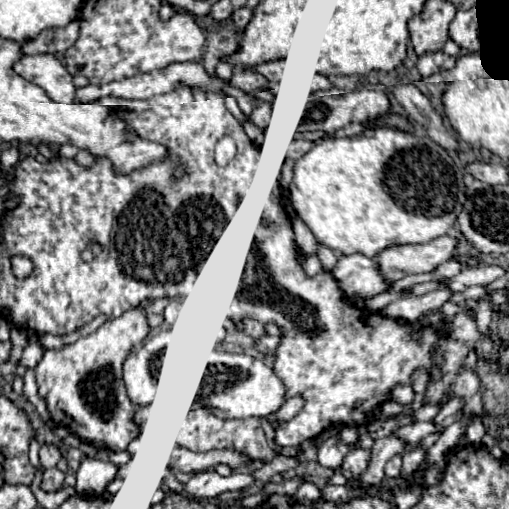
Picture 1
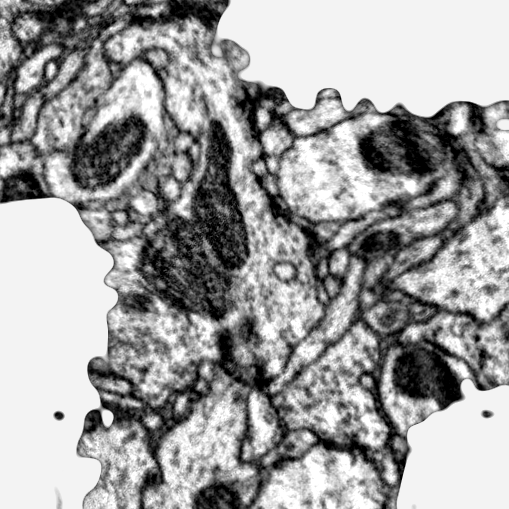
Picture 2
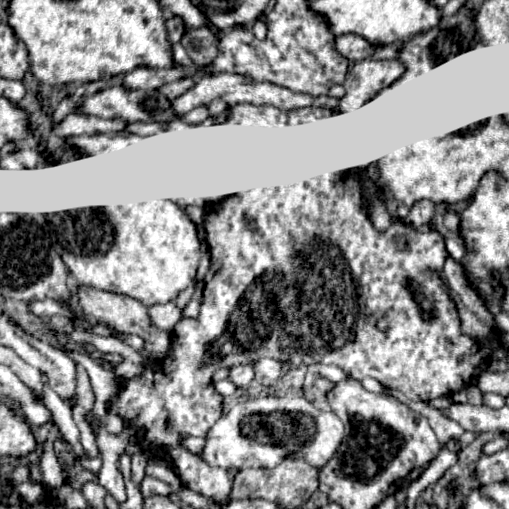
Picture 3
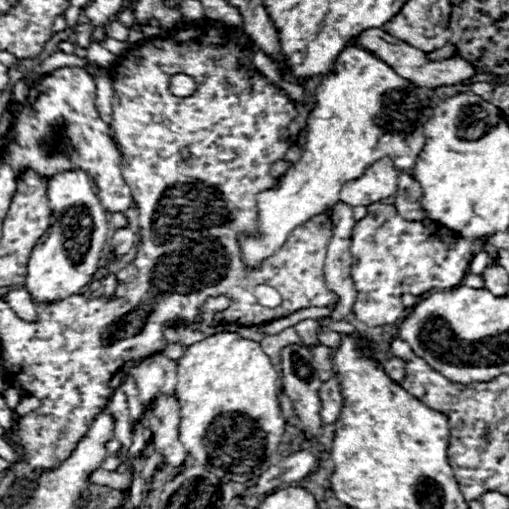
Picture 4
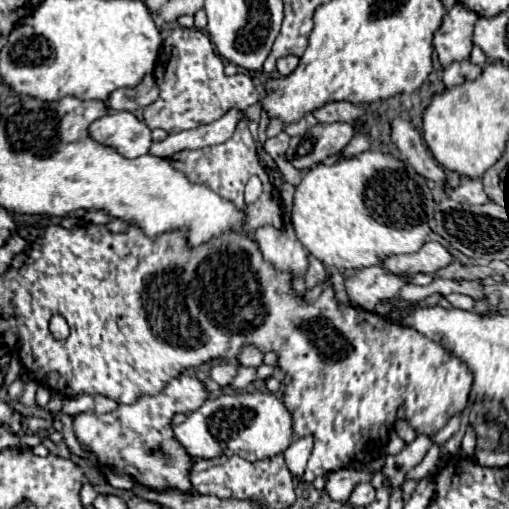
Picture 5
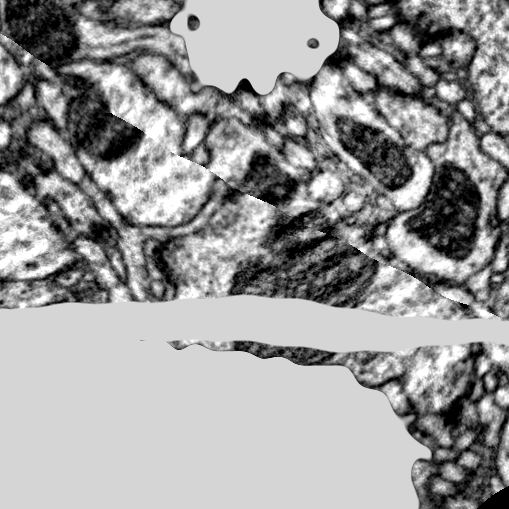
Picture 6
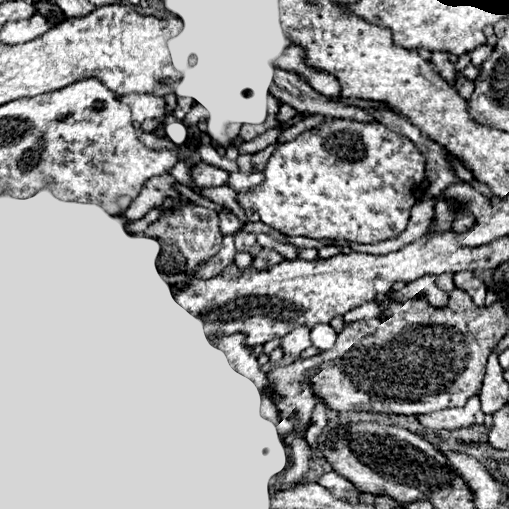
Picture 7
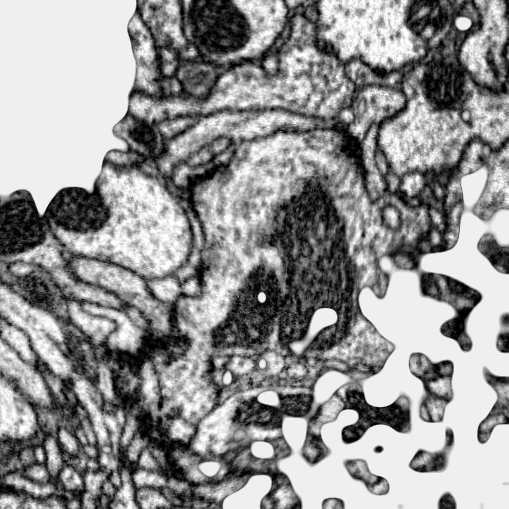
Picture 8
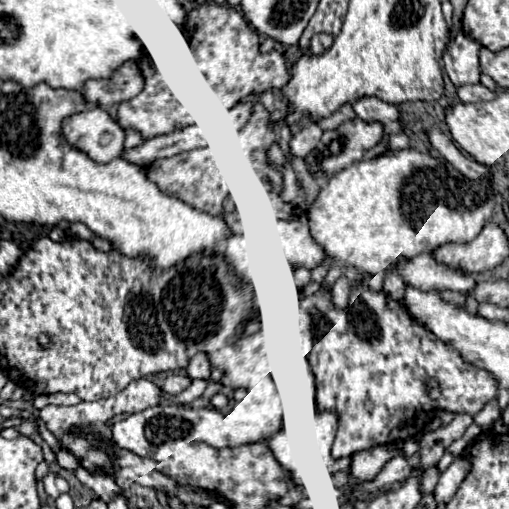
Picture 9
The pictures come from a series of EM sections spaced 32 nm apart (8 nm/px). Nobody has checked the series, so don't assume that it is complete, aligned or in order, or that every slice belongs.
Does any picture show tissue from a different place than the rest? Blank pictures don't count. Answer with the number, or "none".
7

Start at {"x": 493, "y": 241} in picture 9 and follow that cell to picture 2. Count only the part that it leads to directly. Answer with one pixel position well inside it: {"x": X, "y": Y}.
{"x": 321, "y": 115}

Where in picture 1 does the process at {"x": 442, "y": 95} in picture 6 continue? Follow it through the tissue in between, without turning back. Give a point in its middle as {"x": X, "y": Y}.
{"x": 205, "y": 484}

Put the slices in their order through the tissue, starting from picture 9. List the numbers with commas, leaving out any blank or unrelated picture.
9, 5, 4, 1, 2, 3, 8, 6

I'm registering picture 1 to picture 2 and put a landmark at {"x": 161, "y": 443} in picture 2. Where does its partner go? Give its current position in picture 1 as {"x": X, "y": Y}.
{"x": 1, "y": 134}

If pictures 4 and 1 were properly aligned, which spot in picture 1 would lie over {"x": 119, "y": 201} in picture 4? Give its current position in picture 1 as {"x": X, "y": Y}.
{"x": 141, "y": 321}

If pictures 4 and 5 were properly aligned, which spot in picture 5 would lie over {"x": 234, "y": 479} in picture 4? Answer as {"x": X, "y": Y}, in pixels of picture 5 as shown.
{"x": 432, "y": 198}

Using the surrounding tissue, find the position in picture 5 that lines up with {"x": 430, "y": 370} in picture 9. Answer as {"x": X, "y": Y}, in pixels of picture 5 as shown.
{"x": 402, "y": 375}

